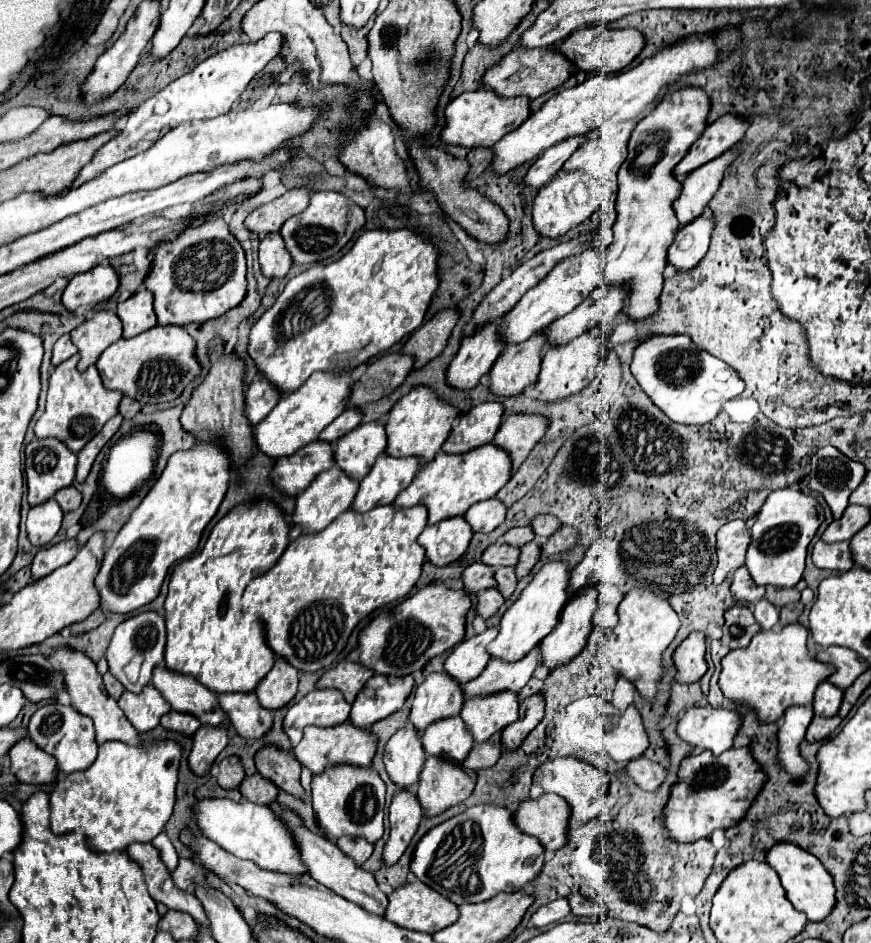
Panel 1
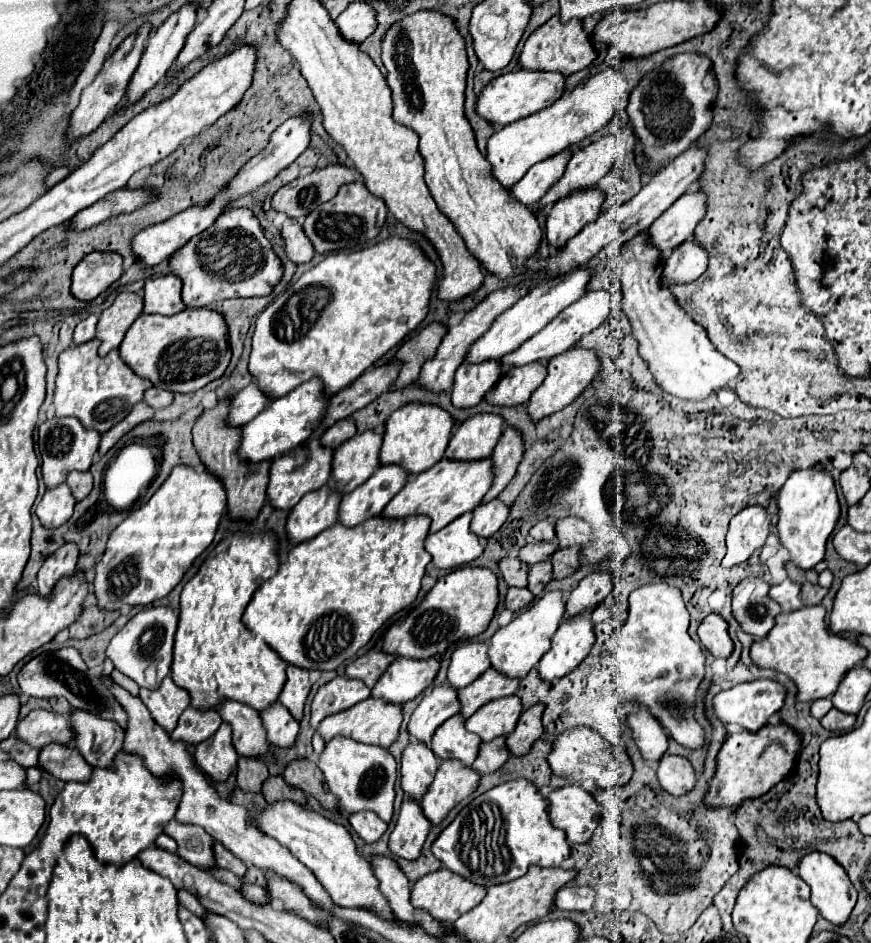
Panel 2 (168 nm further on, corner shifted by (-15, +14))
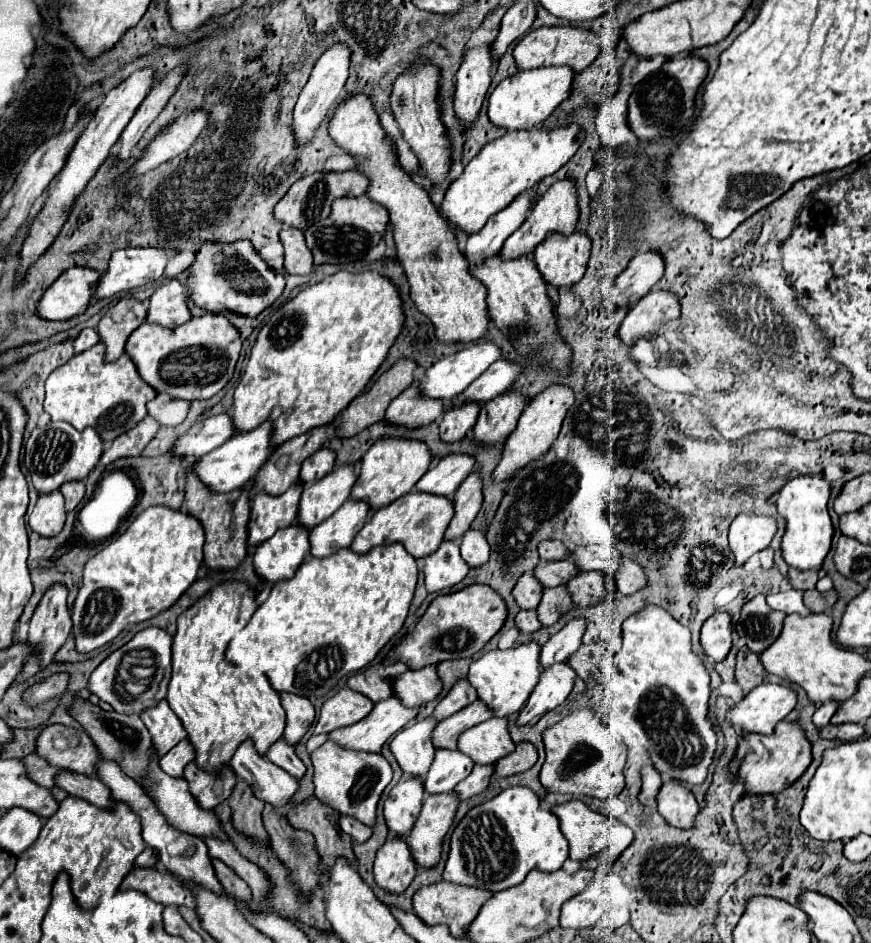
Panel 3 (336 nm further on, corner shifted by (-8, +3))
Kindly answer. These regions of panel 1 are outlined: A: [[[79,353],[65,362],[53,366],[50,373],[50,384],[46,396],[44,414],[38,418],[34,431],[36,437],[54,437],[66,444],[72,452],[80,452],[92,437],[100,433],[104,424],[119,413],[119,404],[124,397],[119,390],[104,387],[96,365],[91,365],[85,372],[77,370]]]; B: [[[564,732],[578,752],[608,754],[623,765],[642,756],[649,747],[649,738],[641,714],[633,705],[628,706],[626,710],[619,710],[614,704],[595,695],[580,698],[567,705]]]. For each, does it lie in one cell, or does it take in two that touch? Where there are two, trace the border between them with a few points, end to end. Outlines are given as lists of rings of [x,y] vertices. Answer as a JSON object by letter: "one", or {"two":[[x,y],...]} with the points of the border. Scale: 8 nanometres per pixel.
{"A":"one","B":"one"}

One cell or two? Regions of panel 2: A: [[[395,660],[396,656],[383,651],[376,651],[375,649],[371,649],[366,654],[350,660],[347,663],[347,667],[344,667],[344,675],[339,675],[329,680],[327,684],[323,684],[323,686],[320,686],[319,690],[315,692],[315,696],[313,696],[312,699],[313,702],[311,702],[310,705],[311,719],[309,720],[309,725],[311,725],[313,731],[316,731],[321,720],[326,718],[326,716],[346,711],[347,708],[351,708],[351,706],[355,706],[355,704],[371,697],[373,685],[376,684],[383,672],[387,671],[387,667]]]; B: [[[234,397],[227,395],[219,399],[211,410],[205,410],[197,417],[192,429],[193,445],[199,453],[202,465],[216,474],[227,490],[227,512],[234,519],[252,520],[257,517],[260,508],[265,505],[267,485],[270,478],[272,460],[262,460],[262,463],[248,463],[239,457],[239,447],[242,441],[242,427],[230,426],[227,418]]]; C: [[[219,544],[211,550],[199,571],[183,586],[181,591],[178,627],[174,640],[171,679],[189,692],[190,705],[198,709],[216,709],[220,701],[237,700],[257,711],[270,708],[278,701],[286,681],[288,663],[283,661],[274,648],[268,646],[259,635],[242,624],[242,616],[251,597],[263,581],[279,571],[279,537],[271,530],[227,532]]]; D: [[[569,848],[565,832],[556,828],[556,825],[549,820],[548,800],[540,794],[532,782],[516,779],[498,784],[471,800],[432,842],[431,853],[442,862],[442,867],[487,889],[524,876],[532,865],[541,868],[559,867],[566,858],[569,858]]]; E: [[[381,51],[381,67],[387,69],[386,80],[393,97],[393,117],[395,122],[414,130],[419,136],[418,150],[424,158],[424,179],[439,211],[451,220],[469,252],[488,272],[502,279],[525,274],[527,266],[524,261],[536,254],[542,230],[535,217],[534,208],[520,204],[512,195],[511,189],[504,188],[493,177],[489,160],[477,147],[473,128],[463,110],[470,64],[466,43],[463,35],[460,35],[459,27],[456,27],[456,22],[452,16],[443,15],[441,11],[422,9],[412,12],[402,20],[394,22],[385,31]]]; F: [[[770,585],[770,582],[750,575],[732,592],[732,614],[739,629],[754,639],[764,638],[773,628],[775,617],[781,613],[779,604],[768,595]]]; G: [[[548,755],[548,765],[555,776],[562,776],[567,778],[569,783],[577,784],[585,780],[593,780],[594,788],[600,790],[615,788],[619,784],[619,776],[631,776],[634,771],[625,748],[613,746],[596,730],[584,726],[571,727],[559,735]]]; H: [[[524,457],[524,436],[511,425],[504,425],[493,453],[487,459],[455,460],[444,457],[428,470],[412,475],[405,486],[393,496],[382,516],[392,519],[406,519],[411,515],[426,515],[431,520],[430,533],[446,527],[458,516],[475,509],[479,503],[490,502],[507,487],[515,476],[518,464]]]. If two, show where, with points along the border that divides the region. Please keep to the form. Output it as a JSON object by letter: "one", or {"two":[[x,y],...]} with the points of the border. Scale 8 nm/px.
{"A":{"two":[[343,675],[360,679],[370,689]]},"B":"one","C":"one","D":"one","E":"one","F":"one","G":"one","H":{"two":[[491,457],[491,485],[482,501]]}}

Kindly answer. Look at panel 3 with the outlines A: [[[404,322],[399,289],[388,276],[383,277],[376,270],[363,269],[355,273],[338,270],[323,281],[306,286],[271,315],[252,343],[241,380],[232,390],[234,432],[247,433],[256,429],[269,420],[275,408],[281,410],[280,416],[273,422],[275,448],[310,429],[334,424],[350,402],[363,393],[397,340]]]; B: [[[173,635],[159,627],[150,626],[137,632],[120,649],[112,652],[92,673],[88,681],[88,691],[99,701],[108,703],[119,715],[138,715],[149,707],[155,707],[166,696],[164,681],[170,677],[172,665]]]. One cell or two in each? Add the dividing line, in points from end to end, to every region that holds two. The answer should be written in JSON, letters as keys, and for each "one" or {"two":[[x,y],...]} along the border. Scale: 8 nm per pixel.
{"A":"one","B":"one"}

